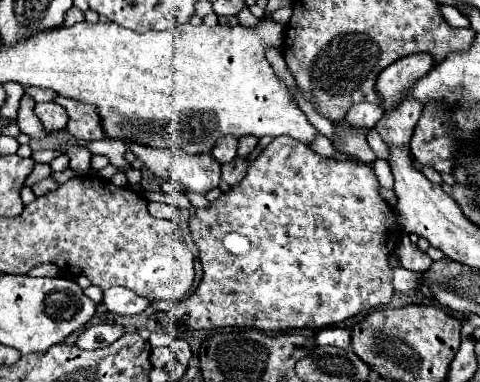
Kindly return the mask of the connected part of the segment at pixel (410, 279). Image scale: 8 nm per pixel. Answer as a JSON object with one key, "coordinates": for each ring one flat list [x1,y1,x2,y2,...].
{"coordinates":[[394,268,394,278,392,278,392,286,396,292,406,292,406,290,412,290,416,288,420,282,420,274,414,274,406,268]]}

